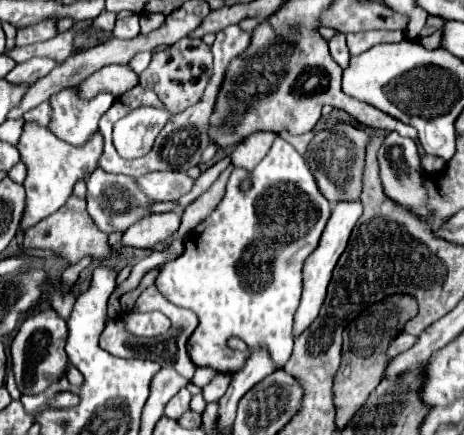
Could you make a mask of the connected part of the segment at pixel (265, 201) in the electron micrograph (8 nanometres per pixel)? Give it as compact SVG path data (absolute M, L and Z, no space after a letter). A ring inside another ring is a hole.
M280 136L252 172L234 168L218 208L194 228L192 238L186 238L182 256L158 266L158 276L154 280L154 286L166 300L176 306L190 308L200 318L198 328L186 342L186 352L196 366L212 368L220 374L236 374L244 368L248 356L258 348L264 348L270 354L276 370L286 366L294 344L292 322L302 292L302 266L316 250L320 234L330 218L330 210L330 202L320 194L304 158ZM246 178L250 178L250 188L242 190L240 184ZM230 336L242 338L248 344L248 350L230 350L226 346Z

